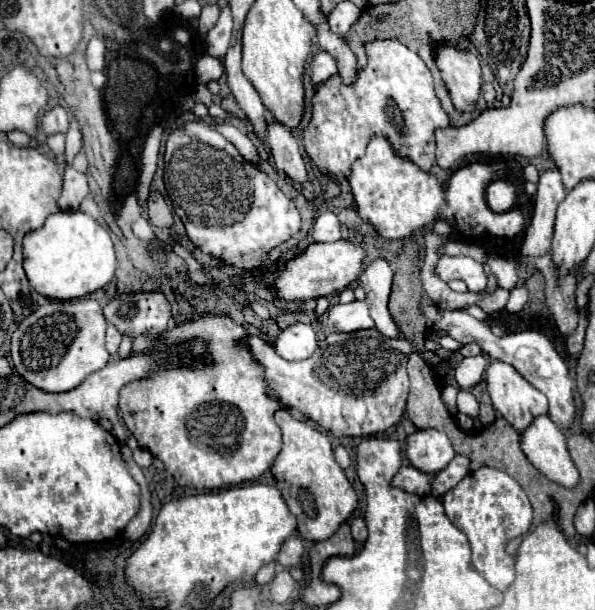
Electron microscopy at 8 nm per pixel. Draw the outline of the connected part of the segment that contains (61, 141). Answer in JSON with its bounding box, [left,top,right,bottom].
[47,134,65,154]

